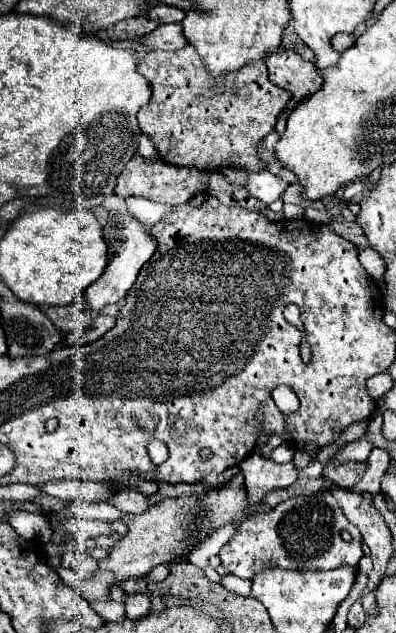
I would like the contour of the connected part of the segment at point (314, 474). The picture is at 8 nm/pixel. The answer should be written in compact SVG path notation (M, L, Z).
M314 459L314 461L310 461L308 463L308 467L304 467L304 469L298 469L298 477L302 479L302 477L310 477L310 479L318 479L318 477L322 477L322 473L324 473L324 467L328 465L328 461L318 461L318 459Z

